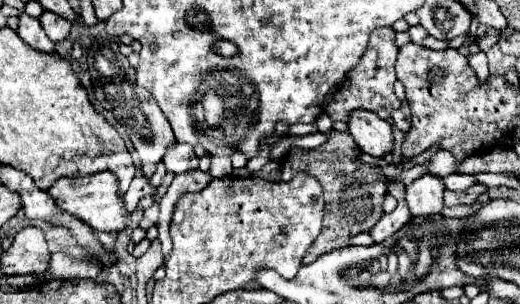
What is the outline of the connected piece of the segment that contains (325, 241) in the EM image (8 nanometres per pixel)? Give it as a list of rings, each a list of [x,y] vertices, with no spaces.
[[[330,131],[328,141],[316,149],[292,149],[282,159],[282,181],[290,181],[296,173],[304,171],[318,179],[324,189],[324,223],[316,237],[316,243],[304,255],[304,263],[312,263],[320,255],[332,251],[334,247],[350,245],[350,237],[368,231],[382,217],[382,201],[386,197],[384,173],[380,167],[364,165],[356,161],[358,147],[348,133]]]

